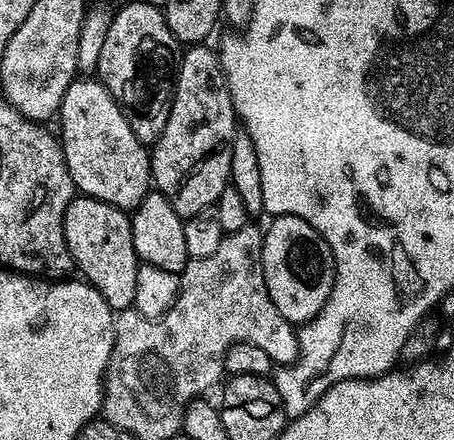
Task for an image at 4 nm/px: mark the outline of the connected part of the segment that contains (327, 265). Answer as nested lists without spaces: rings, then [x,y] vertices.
[[[279,214],[270,222],[273,223],[264,227],[261,239],[261,263],[271,304],[279,308],[279,316],[287,321],[307,323],[321,311],[323,304],[327,304],[333,291],[337,275],[333,253],[327,240],[323,240],[307,220],[299,220],[299,216]]]

